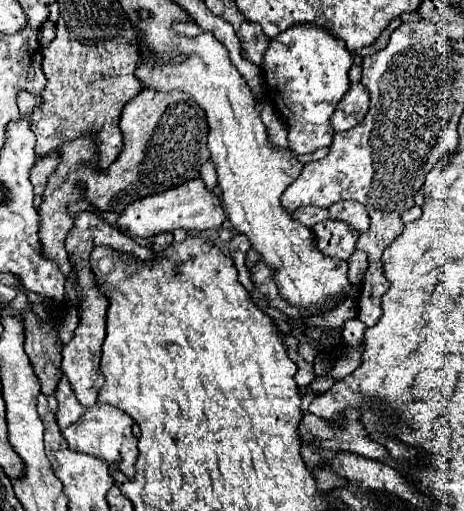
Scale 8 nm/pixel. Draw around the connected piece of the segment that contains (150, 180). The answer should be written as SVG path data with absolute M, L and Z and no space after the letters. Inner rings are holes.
M144 88L122 110L122 134L124 150L108 170L96 168L94 140L76 138L64 144L64 150L60 152L60 166L48 180L42 196L44 202L38 208L40 242L46 256L60 266L66 278L70 276L72 266L68 262L68 254L64 252L64 238L74 222L66 210L68 204L84 200L98 210L120 214L138 198L164 192L198 178L202 164L208 160L208 122L204 118L204 110L196 104L196 100L178 90L156 92L152 88ZM78 184L84 184L84 190L80 190Z

